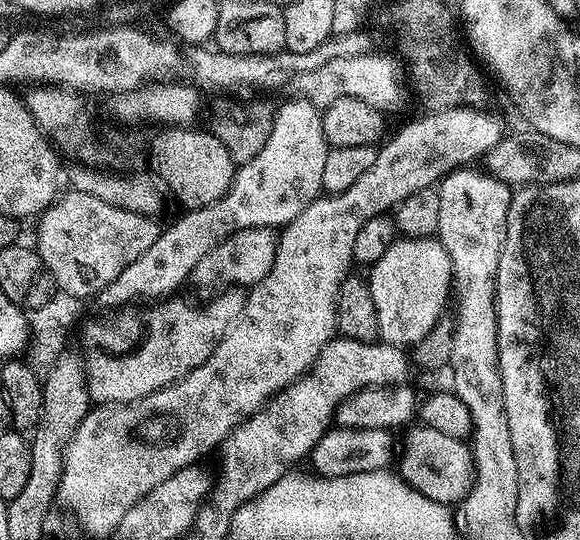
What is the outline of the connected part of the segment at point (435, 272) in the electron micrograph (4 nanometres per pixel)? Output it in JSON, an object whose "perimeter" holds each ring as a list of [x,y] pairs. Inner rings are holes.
{"perimeter":[[[408,237],[398,238],[397,242],[379,257],[379,261],[372,264],[371,273],[367,278],[371,289],[371,298],[375,301],[375,313],[379,317],[379,339],[383,343],[392,343],[395,347],[408,348],[416,345],[439,321],[439,317],[446,310],[445,302],[451,299],[451,288],[453,282],[453,266],[447,249],[436,237],[424,237],[421,239],[410,239]]]}

